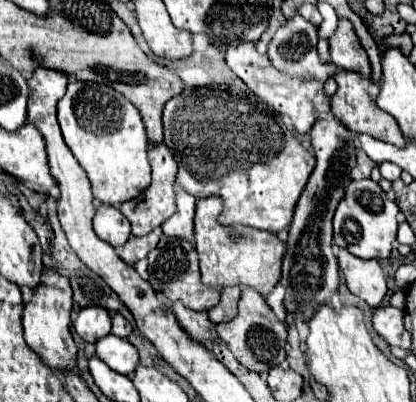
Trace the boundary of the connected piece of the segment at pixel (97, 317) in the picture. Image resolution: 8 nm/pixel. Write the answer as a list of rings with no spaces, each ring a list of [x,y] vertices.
[[[84,307],[78,311],[78,317],[74,321],[76,333],[86,343],[96,343],[98,339],[111,333],[111,316],[102,307]]]

